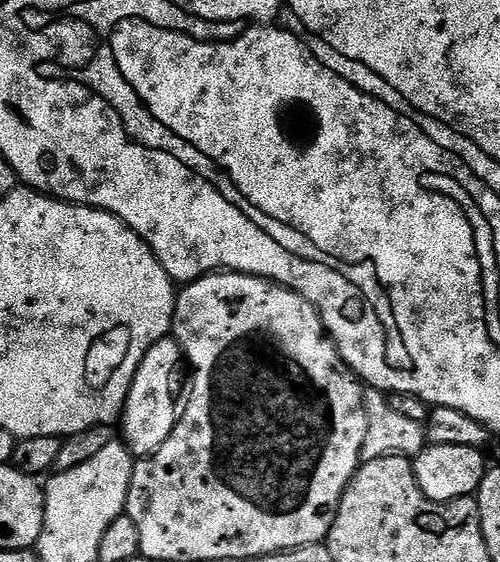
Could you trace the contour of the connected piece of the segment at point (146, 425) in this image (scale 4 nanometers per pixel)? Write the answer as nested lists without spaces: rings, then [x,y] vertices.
[[[166,336],[152,345],[140,361],[136,376],[133,377],[120,416],[120,437],[133,458],[152,455],[168,439],[177,423],[178,411],[172,408],[172,401],[168,395],[168,375],[176,363],[177,346],[178,343],[171,336]]]

